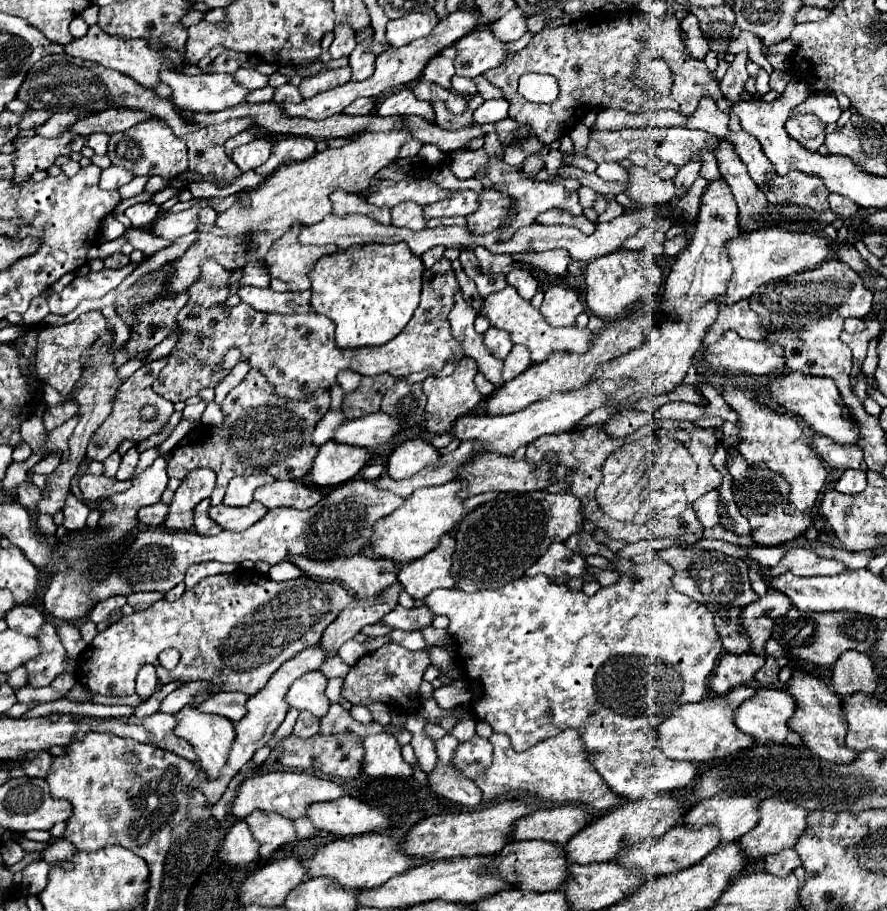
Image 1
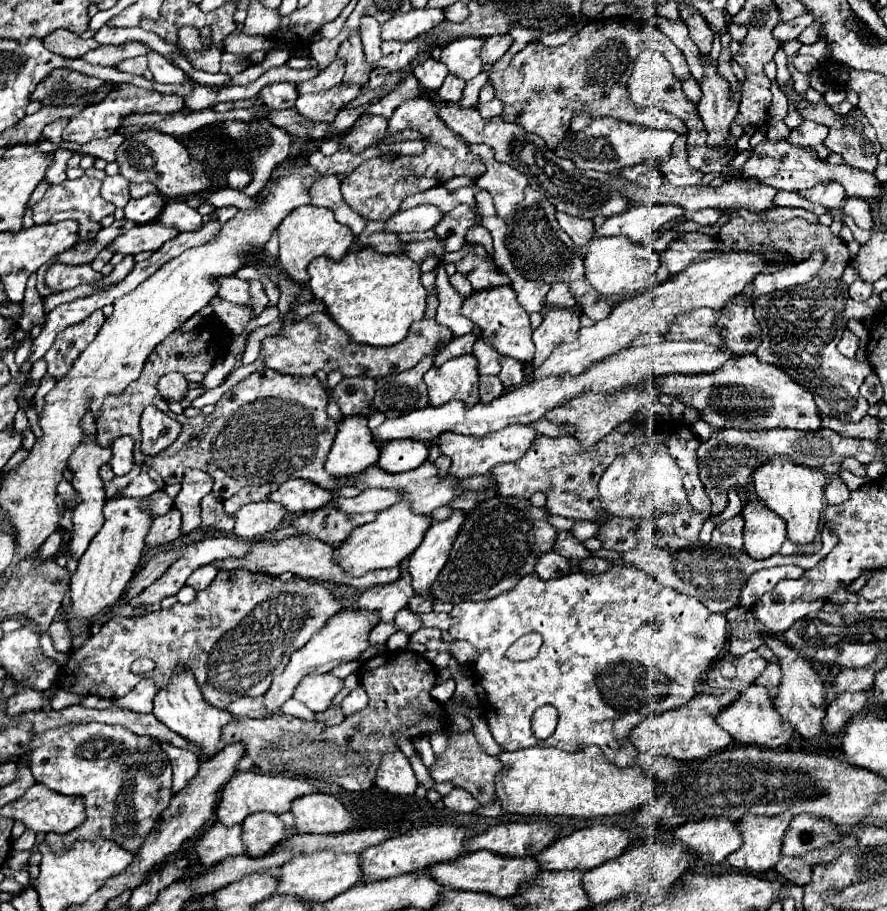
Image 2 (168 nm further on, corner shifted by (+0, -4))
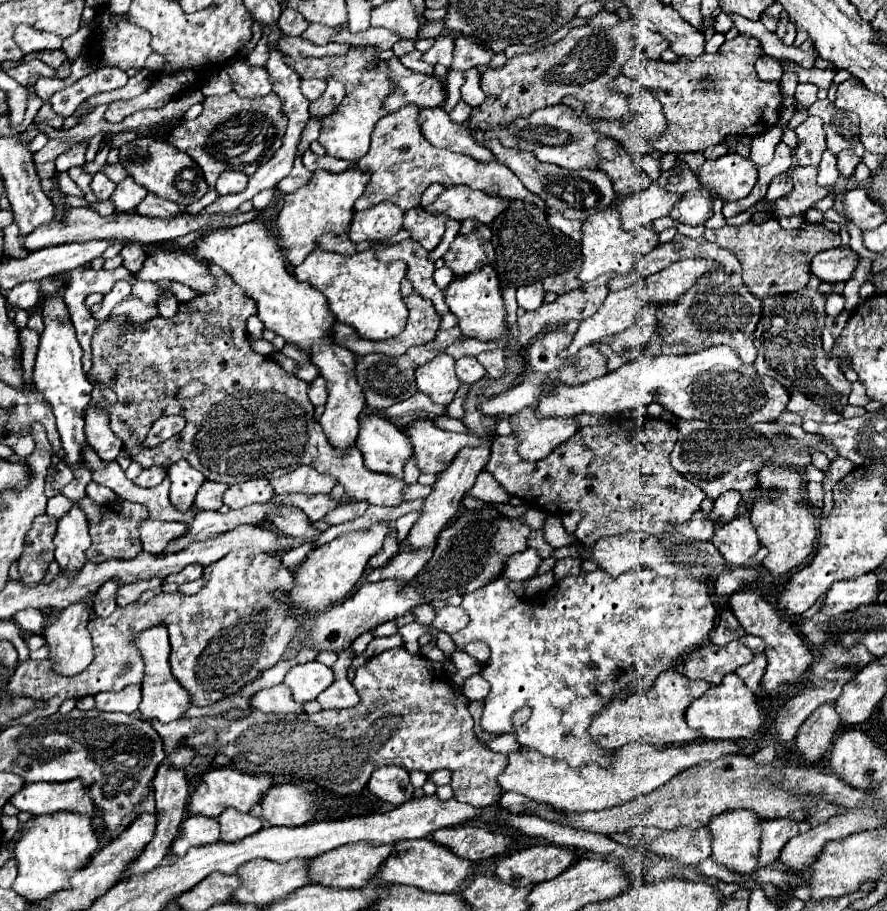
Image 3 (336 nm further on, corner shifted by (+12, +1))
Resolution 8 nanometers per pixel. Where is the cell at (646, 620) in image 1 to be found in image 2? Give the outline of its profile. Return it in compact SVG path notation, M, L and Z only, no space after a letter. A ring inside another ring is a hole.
M614 565L600 575L568 573L552 581L542 581L536 573L524 575L512 591L500 593L496 599L488 601L462 601L454 605L450 615L458 617L458 623L450 627L450 635L472 643L478 651L472 669L476 679L480 679L490 705L485 714L488 727L504 751L518 751L534 745L576 751L576 747L598 745L606 759L616 767L640 767L664 785L676 779L678 761L640 753L628 737L632 727L642 719L680 707L698 693L704 675L726 647L724 615L708 611L698 599L664 587L644 571L630 565ZM530 631L544 637L538 655L528 661L510 661L506 657L508 647ZM546 703L558 709L558 727L550 739L538 741L532 733L530 719L534 709Z

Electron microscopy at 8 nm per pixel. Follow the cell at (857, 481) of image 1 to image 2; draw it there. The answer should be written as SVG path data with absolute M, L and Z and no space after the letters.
M836 475L836 477L828 483L824 495L826 495L826 501L828 501L830 505L840 505L840 503L846 503L846 501L850 499L850 489L848 489L846 483Z

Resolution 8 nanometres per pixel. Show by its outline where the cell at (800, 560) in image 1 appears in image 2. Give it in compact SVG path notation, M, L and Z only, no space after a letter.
M796 565L772 567L772 569L762 569L762 571L752 573L750 579L748 579L748 585L742 591L740 605L752 607L760 599L760 595L764 595L772 587L776 587L778 581L784 581L784 579L800 579L802 573L804 573L804 569L802 567L796 567Z

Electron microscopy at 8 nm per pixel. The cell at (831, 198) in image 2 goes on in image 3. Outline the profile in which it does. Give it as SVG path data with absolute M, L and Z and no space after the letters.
M826 150L826 152L822 154L820 172L818 172L818 182L820 182L822 186L834 186L834 184L838 182L840 172L838 172L838 168L836 168L836 162L838 162L838 158L836 158L836 154L832 154L830 150Z

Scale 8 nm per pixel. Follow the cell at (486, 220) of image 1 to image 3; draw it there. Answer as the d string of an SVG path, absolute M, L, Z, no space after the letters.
M418 206L404 214L404 230L408 230L410 238L420 242L430 252L442 240L446 218L448 218L446 214L432 216L430 212L426 212L424 208Z

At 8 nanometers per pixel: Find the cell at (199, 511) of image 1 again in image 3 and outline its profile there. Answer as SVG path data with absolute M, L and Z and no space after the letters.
M206 480L202 484L202 488L198 490L194 504L200 506L202 510L218 510L222 506L222 496L224 496L226 488L228 488L226 484L218 484L218 482Z

